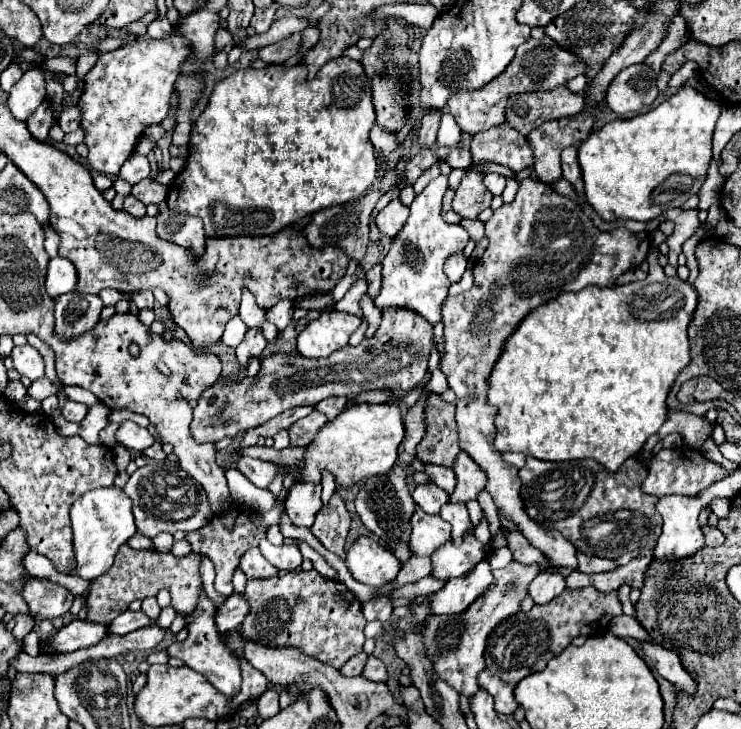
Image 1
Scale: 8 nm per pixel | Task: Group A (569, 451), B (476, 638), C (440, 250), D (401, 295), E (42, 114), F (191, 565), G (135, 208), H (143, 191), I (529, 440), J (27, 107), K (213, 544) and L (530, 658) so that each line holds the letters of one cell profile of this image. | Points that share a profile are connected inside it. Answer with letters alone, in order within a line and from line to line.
A I
B
C D
E
F
G
H
J
K
L

